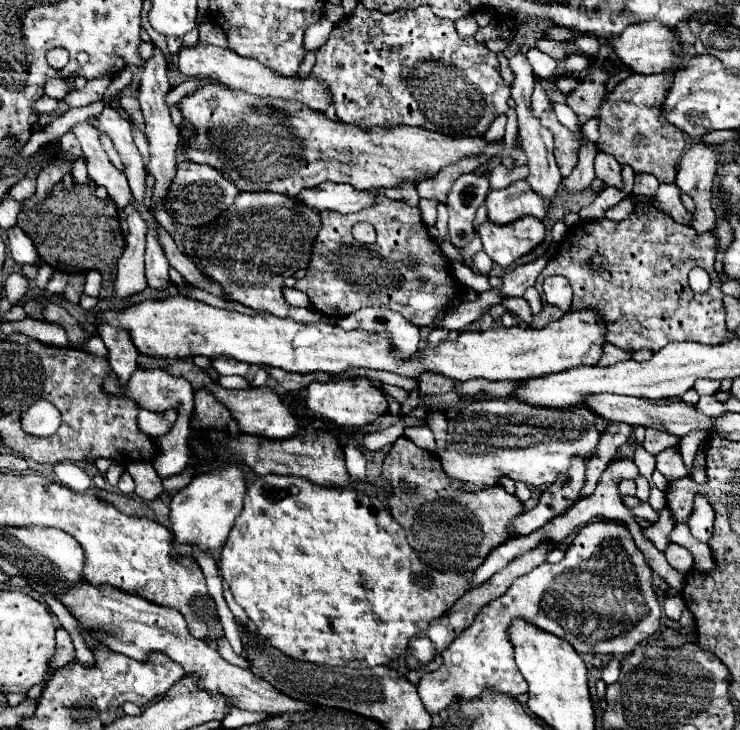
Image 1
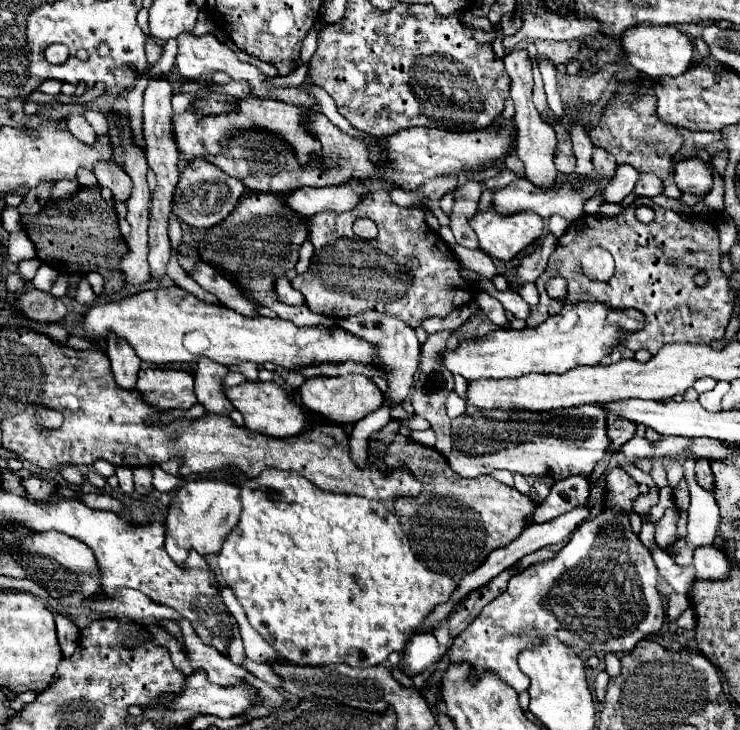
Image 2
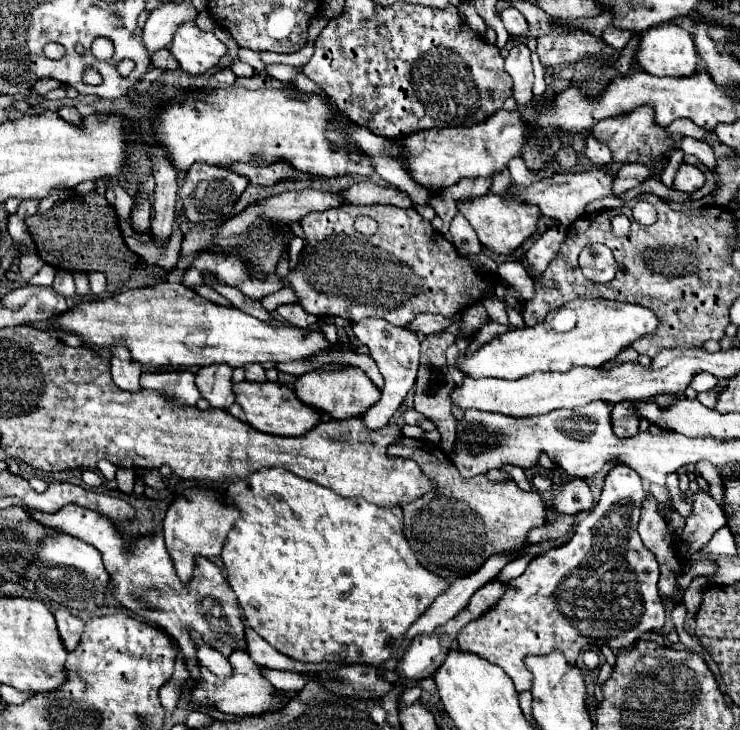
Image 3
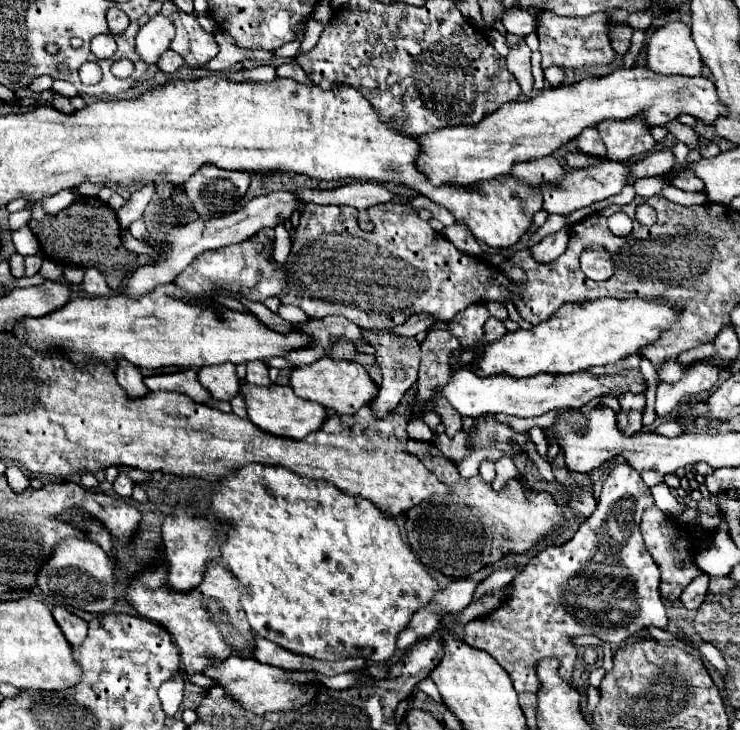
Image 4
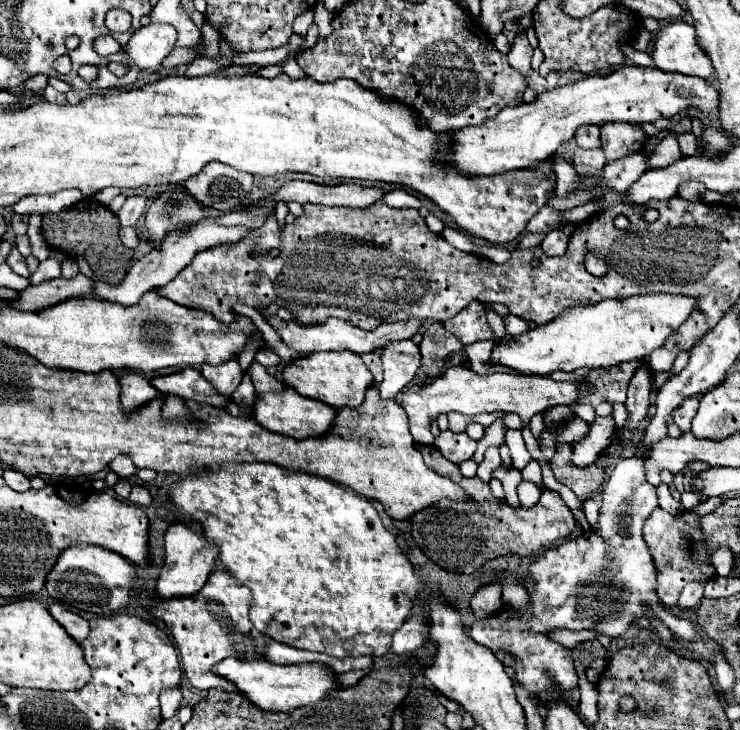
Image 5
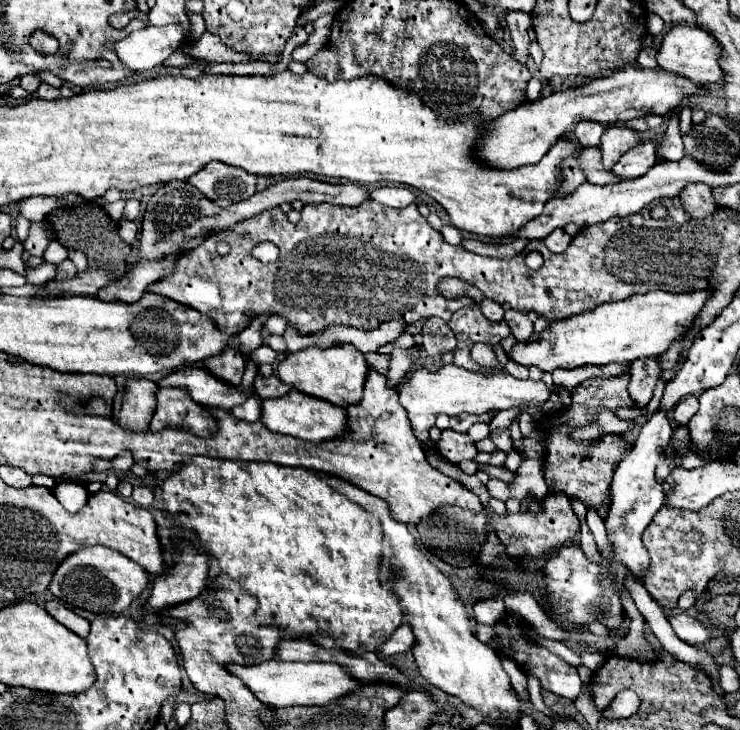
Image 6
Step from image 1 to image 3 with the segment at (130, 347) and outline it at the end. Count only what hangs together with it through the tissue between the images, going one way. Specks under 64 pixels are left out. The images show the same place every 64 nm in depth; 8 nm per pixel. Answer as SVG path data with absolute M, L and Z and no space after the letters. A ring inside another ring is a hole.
M112 348L112 378L116 382L116 386L120 386L122 390L130 390L130 392L138 392L140 388L140 364L136 364L128 352L124 352L124 348Z

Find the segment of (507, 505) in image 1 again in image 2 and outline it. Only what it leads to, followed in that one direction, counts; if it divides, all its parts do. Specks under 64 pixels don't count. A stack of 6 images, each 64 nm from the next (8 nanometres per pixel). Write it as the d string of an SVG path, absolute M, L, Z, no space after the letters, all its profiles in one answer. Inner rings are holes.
M398 434L394 438L394 442L388 446L386 464L388 464L388 468L390 466L392 468L394 466L406 466L414 476L418 476L422 480L424 492L418 498L396 500L394 508L396 508L396 514L400 518L402 530L408 536L410 546L412 546L414 554L418 556L418 560L428 570L434 570L438 574L448 574L454 580L460 580L466 574L474 572L488 558L488 554L492 550L504 548L510 542L514 542L522 534L522 530L526 526L530 526L530 516L538 508L538 504L530 496L520 494L516 488L506 486L506 484L494 480L492 476L480 476L480 478L474 478L474 480L456 476L456 472L448 466L446 458L436 448L422 446L422 444L410 440L408 436L402 436L402 434Z

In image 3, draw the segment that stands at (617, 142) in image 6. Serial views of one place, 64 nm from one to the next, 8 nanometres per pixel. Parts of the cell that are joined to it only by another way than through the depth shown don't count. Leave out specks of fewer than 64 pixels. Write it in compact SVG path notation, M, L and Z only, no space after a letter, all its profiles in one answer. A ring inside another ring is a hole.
M636 108L632 116L616 116L616 118L600 120L600 124L596 124L590 132L610 148L612 162L616 164L660 160L668 154L670 148L674 148L674 140L664 132L664 128L652 124L652 108Z

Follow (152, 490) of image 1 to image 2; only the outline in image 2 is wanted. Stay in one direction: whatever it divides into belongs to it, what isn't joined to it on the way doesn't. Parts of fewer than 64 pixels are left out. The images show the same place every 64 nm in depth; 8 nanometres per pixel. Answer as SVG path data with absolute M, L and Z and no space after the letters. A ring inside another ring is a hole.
M132 468L134 472L134 484L138 494L148 494L152 490L152 470L150 468Z

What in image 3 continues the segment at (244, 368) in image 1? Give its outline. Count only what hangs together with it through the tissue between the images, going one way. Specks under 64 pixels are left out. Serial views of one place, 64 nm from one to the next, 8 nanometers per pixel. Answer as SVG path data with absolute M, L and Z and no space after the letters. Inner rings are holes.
M246 364L244 370L246 370L246 380L248 382L266 382L268 380L262 364Z

